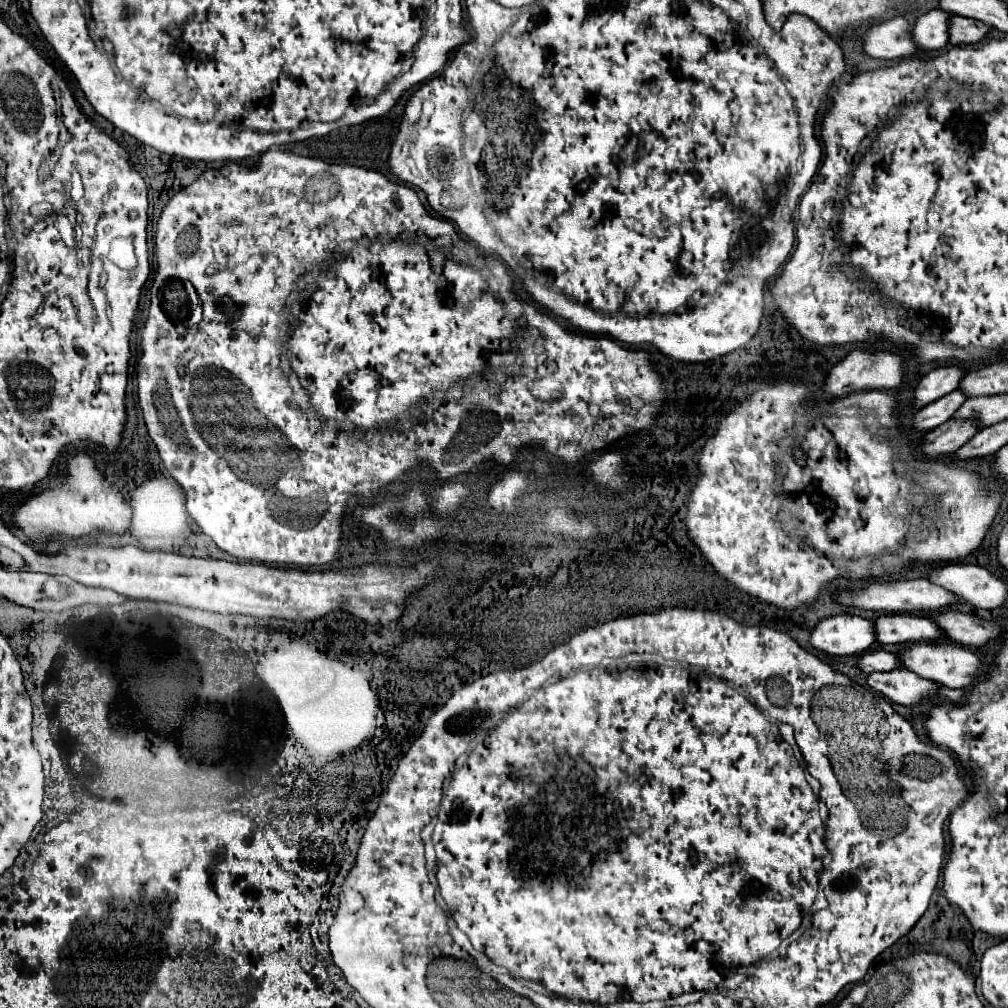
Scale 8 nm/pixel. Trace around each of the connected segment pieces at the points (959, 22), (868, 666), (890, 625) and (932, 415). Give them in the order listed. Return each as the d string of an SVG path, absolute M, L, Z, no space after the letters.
M952 15L950 17L950 27L948 27L948 41L952 45L978 43L988 31L990 31L990 27L980 23L980 21L976 21L976 19Z
M866 651L862 657L856 659L856 667L862 673L874 671L894 671L900 667L900 659L888 651Z
M882 615L874 619L876 629L876 643L916 643L916 641L930 641L942 637L940 629L928 619L920 615Z
M952 391L948 395L944 395L942 399L926 405L924 409L920 409L914 419L912 419L912 429L918 433L928 433L932 429L936 429L940 423L946 423L952 413L958 411L958 407L964 403L964 395L960 395L960 391Z

